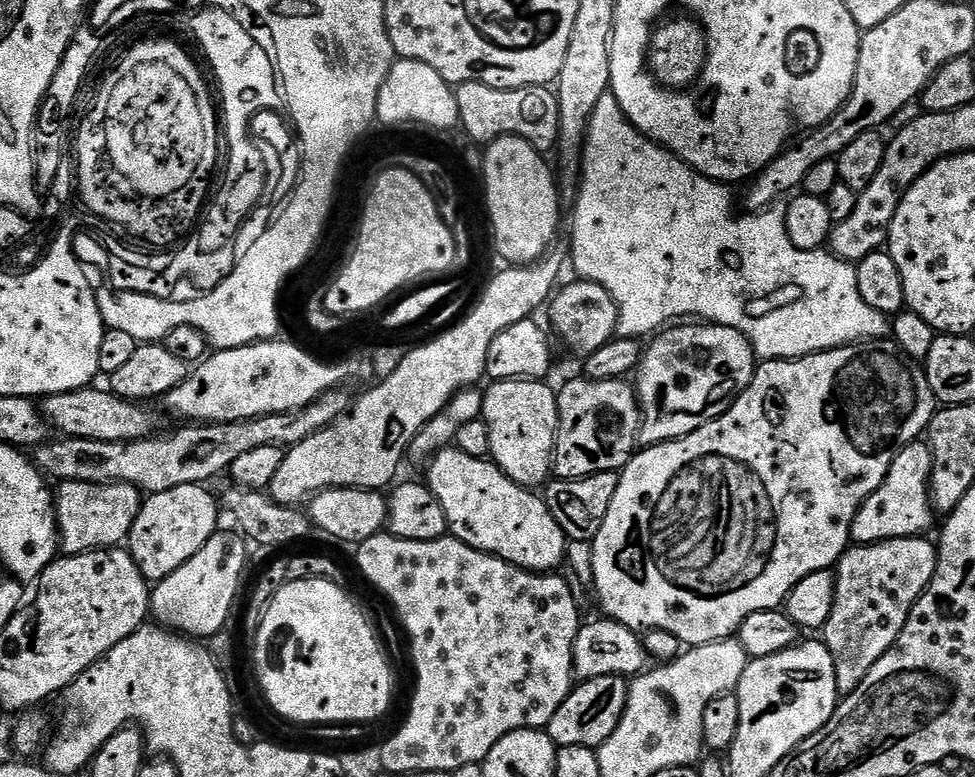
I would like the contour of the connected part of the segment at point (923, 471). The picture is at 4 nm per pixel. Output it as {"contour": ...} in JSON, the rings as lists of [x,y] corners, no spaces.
{"contour":[[[913,442],[892,457],[892,465],[878,490],[870,494],[852,523],[852,540],[856,544],[878,544],[881,540],[897,540],[927,533],[934,508],[930,503],[932,452],[927,443]]]}

